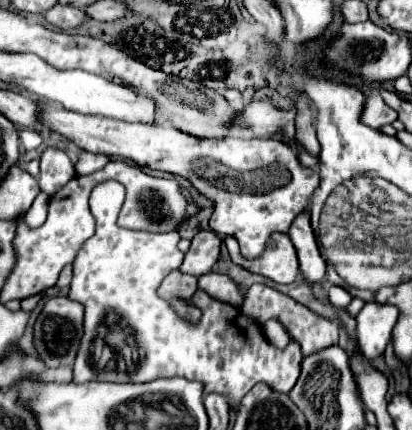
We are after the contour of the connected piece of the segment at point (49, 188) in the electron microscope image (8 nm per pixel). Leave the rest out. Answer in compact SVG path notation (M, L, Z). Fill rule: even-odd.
M45 149L41 155L39 185L47 195L55 195L75 177L75 167L61 149Z

